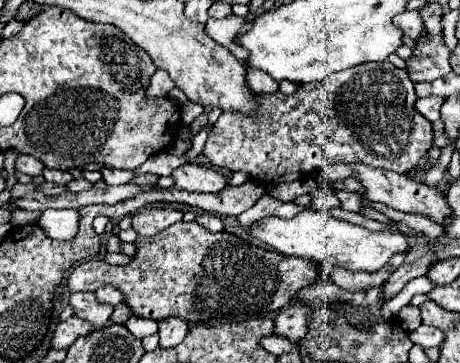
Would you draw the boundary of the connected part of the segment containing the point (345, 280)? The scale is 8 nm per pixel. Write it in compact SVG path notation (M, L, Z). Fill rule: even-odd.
M407 252L405 254L395 254L389 260L389 264L385 268L381 268L379 272L375 272L375 274L347 272L347 270L341 270L341 268L333 268L331 276L333 276L335 284L339 284L341 288L345 288L349 292L367 290L367 288L373 288L373 286L381 286L385 280L389 280L389 276L393 274L393 270L397 270L397 266L401 266L405 258L407 258Z

